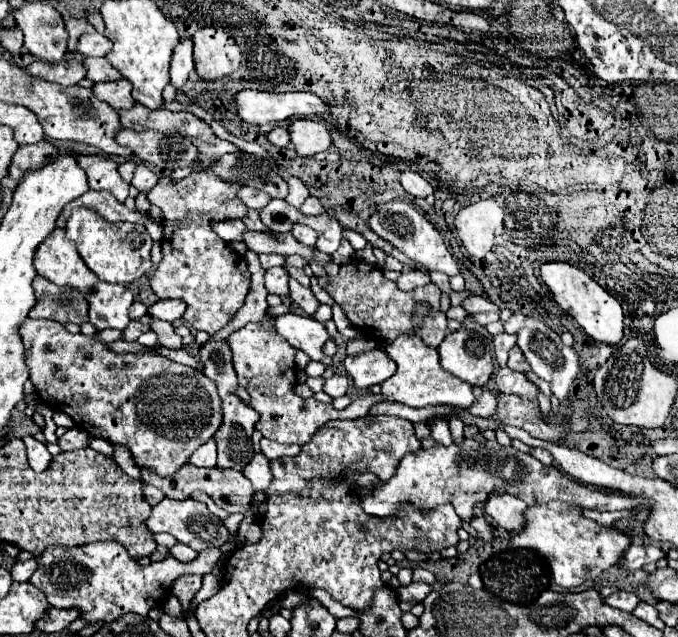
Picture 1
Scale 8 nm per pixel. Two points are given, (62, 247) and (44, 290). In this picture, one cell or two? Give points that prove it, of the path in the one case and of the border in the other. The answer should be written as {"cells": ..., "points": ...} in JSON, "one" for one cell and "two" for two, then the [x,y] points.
{"cells":"two","points":[[38,275],[46,278],[49,282],[53,282],[53,284],[57,284],[57,286],[66,284],[76,288],[89,303],[88,321]]}

